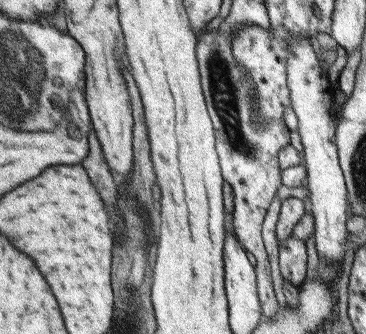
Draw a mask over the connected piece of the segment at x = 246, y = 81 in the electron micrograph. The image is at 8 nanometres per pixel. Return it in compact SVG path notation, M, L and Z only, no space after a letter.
M218 29L215 30L211 30L211 32L206 32L206 34L202 34L201 38L197 38L197 44L195 44L195 58L197 60L197 69L198 69L198 74L199 74L199 80L201 80L201 90L203 90L203 98L205 98L205 106L207 108L207 112L209 114L209 118L211 120L211 124L213 124L213 137L214 137L214 149L215 152L217 152L217 158L218 158L218 162L219 162L219 168L221 170L221 176L223 176L223 180L228 181L229 186L232 190L232 194L233 194L233 212L232 212L232 223L233 223L233 232L235 232L235 236L237 237L237 240L240 241L240 243L242 245L244 245L245 249L247 249L247 251L249 251L250 253L253 253L254 259L257 260L257 266L256 266L256 286L257 286L257 292L259 293L260 296L260 302L261 305L263 306L263 310L265 313L265 317L273 317L273 315L275 315L275 311L277 311L277 307L279 307L279 305L277 304L277 300L275 300L275 294L273 294L273 288L272 288L272 284L271 284L271 276L270 276L270 270L269 270L269 260L267 260L267 252L265 252L264 246L262 244L262 238L261 238L261 221L263 221L263 217L265 216L265 211L268 210L269 208L269 202L271 202L271 199L275 196L277 189L281 186L281 182L280 182L280 170L277 164L277 154L279 152L279 149L284 148L285 146L287 146L287 140L289 140L290 138L287 138L287 128L285 128L285 126L283 126L283 124L281 124L281 122L277 122L277 121L271 121L271 123L265 123L265 125L261 126L261 123L255 123L255 121L253 121L252 118L252 111L253 111L253 100L255 100L255 87L253 87L253 81L252 78L250 78L250 74L248 74L248 72L246 72L246 69L244 68L244 66L241 66L240 64L237 63L237 60L235 60L235 57L233 57L232 54L232 44L233 44L233 37L232 34L233 32L235 32L235 30L239 30L239 29L233 29L233 31L231 31L230 34L219 34Z

